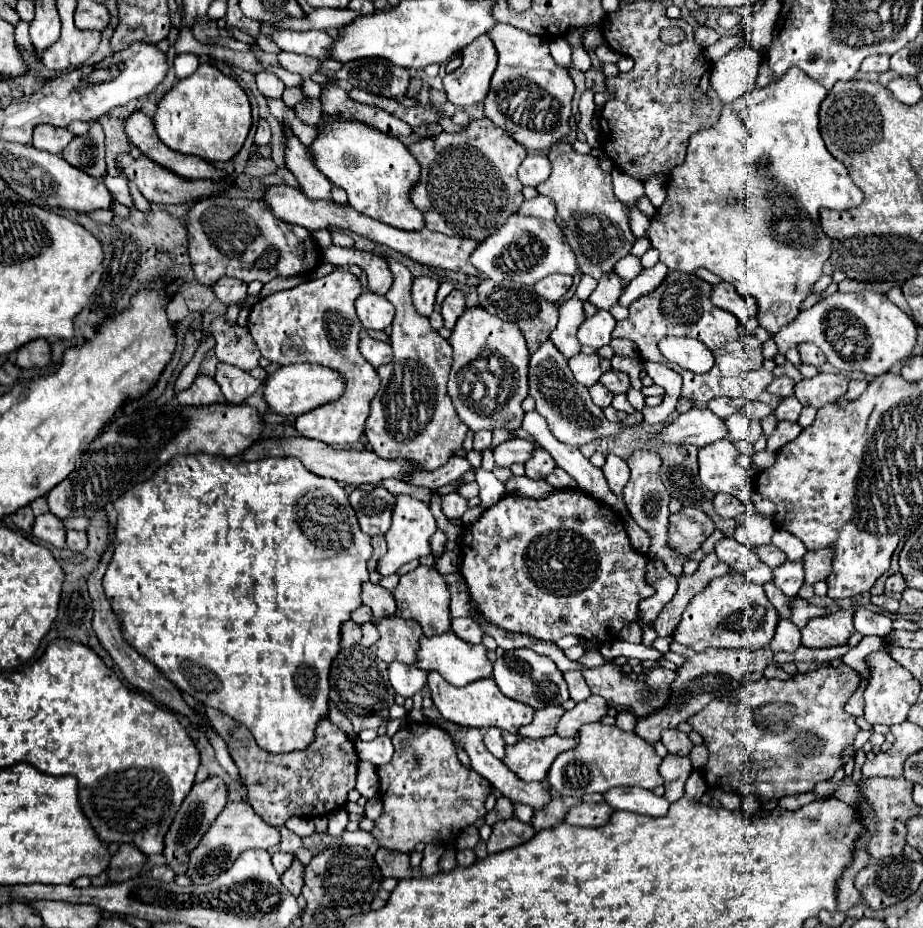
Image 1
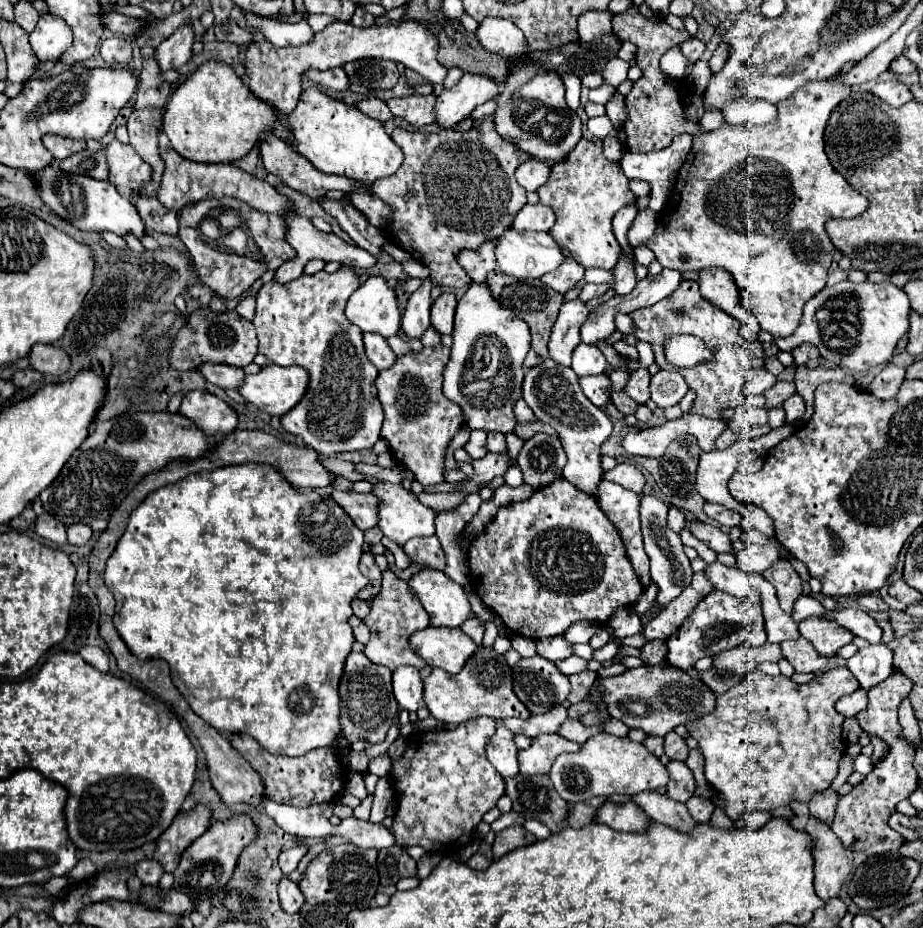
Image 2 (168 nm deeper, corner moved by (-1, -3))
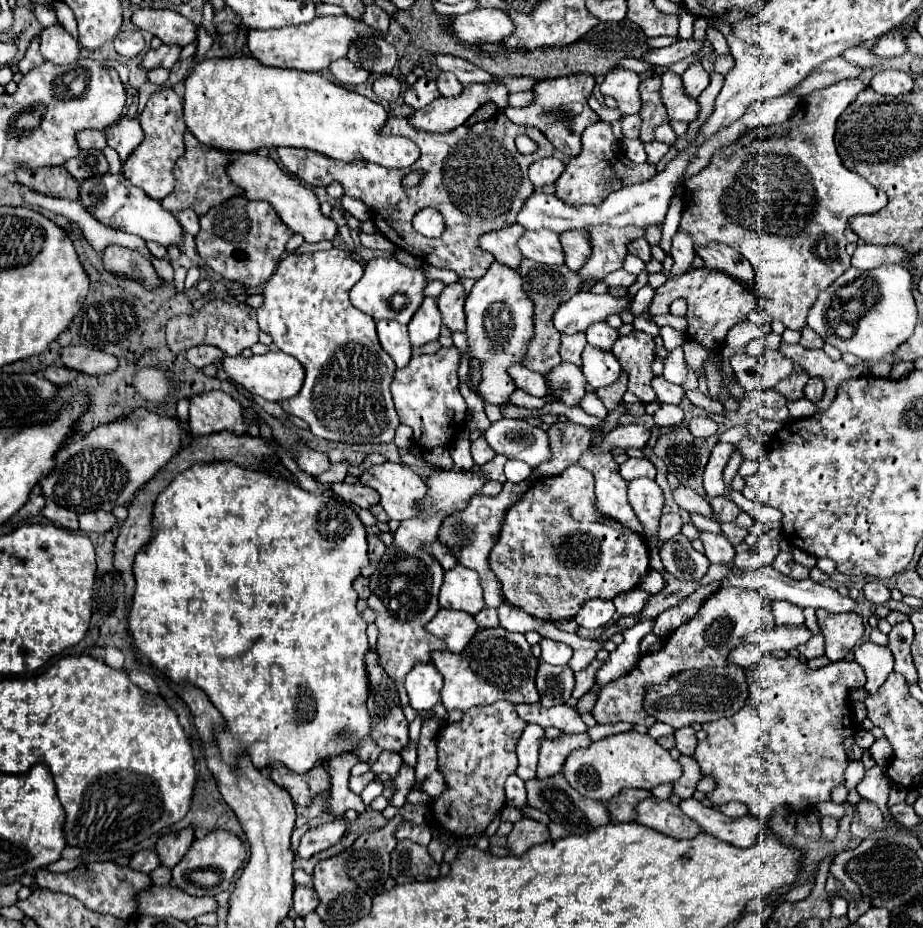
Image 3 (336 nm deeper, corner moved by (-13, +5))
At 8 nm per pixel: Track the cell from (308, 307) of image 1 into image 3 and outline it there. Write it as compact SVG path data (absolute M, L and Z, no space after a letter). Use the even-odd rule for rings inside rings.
M331 248L313 254L287 254L263 290L263 304L257 308L259 328L273 336L273 344L299 358L305 368L305 382L297 396L283 400L281 408L287 414L299 416L309 424L309 430L325 440L349 444L391 444L399 418L393 406L389 384L395 374L395 362L381 348L375 320L357 310L349 300L351 286L363 276L363 266L349 252Z

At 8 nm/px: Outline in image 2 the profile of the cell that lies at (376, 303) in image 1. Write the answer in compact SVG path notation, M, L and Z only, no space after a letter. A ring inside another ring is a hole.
M379 276L367 278L367 282L351 294L345 314L363 332L375 332L385 338L393 336L401 326L395 292Z

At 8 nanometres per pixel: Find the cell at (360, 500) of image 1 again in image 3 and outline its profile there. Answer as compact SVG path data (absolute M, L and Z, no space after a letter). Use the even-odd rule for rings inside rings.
M339 482L331 486L341 498L351 500L355 504L359 504L361 508L371 508L373 504L379 502L379 494L375 494L375 490L363 486L363 484L347 484L347 482Z

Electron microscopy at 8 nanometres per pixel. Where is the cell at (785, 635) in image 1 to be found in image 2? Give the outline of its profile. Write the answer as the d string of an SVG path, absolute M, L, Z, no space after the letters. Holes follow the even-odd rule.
M753 572L753 574L747 574L747 576L755 576L753 586L755 586L755 590L759 590L759 594L761 594L767 642L771 642L771 644L781 644L781 642L785 642L785 640L795 640L795 638L799 638L797 622L779 608L779 602L777 602L777 596L775 596L775 588L773 588L761 574L755 574L755 572Z

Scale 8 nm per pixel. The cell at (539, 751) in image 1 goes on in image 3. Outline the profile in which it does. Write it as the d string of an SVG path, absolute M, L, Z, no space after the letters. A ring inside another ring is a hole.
M565 734L557 740L545 740L541 750L539 750L539 768L537 768L537 778L549 778L557 776L567 760L567 756L577 750L589 746L591 740L587 734Z

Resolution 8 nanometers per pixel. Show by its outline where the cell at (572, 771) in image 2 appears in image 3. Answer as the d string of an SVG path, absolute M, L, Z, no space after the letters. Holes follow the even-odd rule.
M635 730L619 736L611 736L593 742L587 748L579 748L569 754L563 776L571 788L579 794L607 802L625 788L645 788L653 790L659 784L671 784L681 776L681 764L671 758L669 750L661 748L649 734L639 734Z

